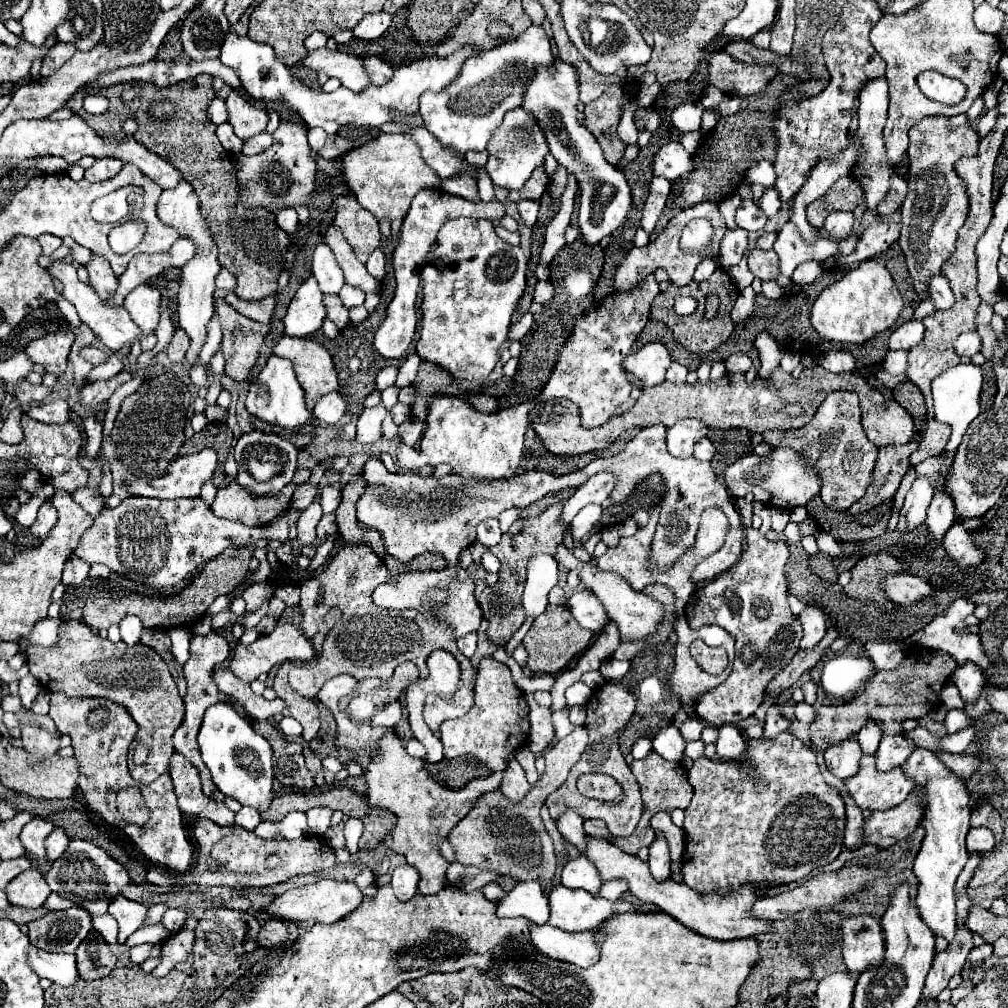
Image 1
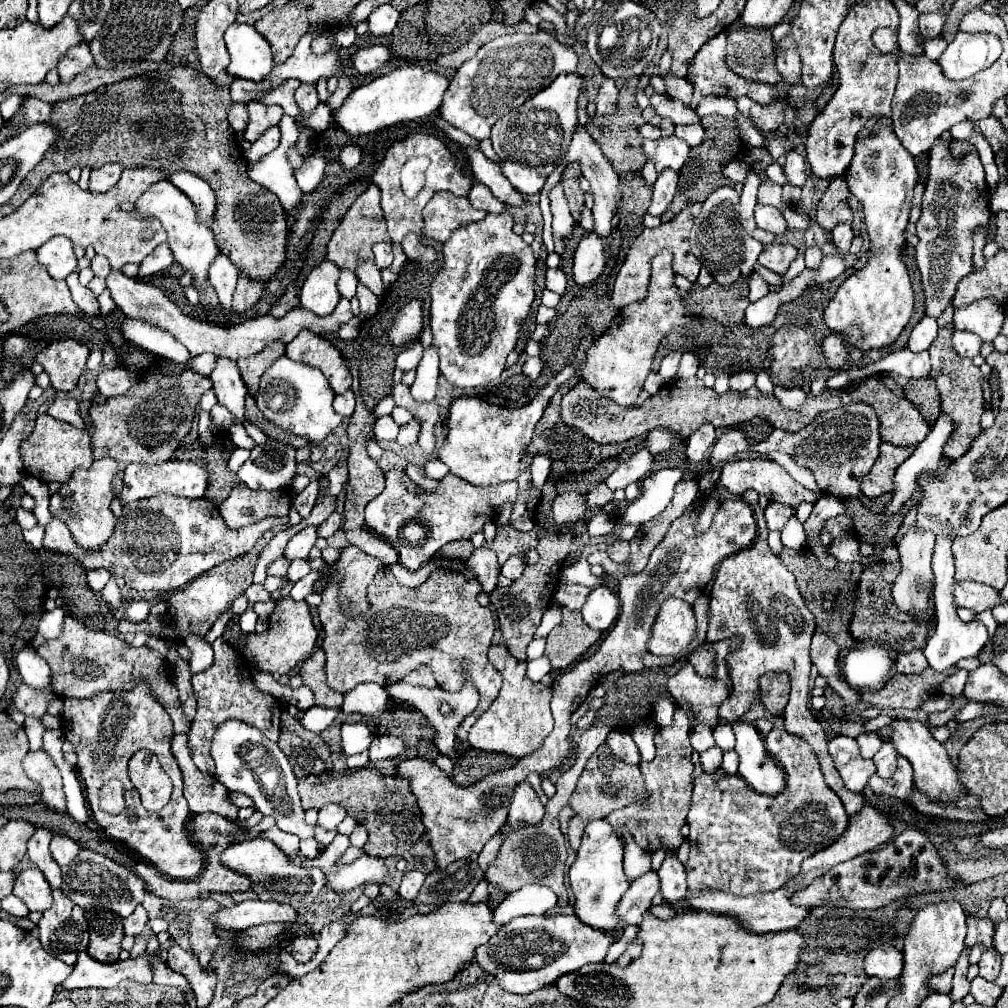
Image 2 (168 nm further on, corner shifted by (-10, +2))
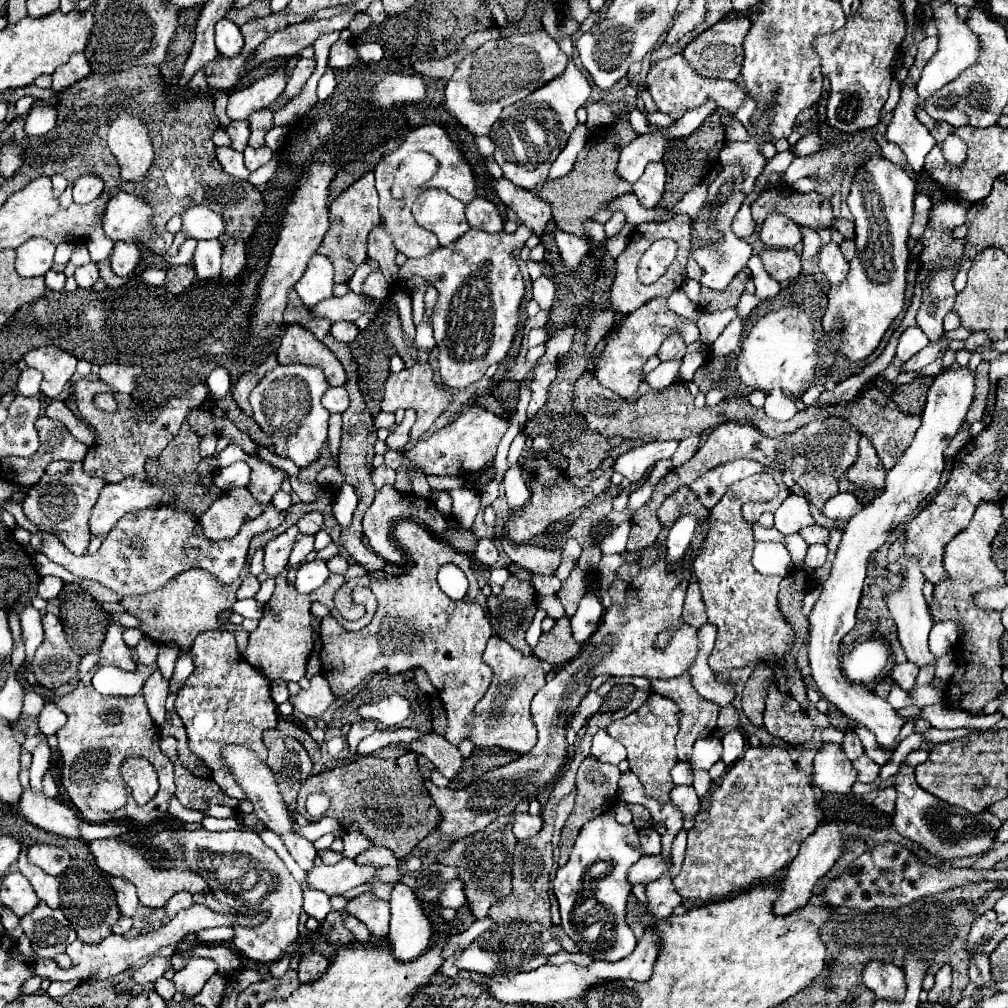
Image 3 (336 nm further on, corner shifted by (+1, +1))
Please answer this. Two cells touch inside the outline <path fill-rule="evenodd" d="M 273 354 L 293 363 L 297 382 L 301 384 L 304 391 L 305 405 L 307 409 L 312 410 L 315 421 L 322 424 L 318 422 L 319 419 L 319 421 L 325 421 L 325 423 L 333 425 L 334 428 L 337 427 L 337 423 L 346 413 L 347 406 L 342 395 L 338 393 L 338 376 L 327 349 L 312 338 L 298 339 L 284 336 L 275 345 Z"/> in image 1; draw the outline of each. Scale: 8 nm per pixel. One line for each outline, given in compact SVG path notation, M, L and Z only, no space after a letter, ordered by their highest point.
M284 336L277 342L273 354L293 363L297 382L304 391L307 409L315 408L323 395L338 391L338 376L331 355L312 338Z
M333 391L319 398L315 408L312 409L312 413L317 423L322 424L318 422L319 419L319 421L325 421L335 428L343 414L346 413L346 409L346 401L342 395L338 391Z

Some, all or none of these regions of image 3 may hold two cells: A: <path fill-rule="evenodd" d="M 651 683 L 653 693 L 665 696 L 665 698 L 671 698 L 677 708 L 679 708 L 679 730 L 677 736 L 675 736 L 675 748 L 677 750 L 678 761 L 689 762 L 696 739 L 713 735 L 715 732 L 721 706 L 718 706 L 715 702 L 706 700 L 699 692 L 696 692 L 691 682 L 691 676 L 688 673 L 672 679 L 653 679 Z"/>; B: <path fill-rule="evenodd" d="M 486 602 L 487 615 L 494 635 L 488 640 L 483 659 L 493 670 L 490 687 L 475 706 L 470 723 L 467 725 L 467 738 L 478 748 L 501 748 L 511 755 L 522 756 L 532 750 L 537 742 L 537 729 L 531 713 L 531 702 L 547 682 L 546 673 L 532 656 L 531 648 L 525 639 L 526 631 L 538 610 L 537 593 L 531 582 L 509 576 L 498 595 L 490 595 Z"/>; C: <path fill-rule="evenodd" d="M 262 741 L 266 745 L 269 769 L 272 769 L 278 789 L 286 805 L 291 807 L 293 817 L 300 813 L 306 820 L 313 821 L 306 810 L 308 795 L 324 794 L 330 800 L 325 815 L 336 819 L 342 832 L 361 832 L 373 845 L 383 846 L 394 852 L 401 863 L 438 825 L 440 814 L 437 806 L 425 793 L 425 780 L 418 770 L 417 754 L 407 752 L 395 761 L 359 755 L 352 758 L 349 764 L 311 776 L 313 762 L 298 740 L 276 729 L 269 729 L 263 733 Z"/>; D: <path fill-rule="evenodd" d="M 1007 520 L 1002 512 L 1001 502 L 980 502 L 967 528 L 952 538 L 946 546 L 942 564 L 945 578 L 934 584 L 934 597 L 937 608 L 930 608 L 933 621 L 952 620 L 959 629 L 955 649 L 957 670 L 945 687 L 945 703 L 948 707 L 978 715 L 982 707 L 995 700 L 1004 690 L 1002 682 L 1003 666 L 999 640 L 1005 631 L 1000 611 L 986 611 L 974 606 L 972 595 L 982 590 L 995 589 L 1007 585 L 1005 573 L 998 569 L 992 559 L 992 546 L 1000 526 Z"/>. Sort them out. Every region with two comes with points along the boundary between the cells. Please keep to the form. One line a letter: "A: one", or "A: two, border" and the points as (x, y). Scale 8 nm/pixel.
A: one
B: two, border (494, 634), (497, 634), (523, 654), (531, 655)
C: two, border (310, 775), (301, 784), (296, 795), (293, 807), (297, 812)
D: one

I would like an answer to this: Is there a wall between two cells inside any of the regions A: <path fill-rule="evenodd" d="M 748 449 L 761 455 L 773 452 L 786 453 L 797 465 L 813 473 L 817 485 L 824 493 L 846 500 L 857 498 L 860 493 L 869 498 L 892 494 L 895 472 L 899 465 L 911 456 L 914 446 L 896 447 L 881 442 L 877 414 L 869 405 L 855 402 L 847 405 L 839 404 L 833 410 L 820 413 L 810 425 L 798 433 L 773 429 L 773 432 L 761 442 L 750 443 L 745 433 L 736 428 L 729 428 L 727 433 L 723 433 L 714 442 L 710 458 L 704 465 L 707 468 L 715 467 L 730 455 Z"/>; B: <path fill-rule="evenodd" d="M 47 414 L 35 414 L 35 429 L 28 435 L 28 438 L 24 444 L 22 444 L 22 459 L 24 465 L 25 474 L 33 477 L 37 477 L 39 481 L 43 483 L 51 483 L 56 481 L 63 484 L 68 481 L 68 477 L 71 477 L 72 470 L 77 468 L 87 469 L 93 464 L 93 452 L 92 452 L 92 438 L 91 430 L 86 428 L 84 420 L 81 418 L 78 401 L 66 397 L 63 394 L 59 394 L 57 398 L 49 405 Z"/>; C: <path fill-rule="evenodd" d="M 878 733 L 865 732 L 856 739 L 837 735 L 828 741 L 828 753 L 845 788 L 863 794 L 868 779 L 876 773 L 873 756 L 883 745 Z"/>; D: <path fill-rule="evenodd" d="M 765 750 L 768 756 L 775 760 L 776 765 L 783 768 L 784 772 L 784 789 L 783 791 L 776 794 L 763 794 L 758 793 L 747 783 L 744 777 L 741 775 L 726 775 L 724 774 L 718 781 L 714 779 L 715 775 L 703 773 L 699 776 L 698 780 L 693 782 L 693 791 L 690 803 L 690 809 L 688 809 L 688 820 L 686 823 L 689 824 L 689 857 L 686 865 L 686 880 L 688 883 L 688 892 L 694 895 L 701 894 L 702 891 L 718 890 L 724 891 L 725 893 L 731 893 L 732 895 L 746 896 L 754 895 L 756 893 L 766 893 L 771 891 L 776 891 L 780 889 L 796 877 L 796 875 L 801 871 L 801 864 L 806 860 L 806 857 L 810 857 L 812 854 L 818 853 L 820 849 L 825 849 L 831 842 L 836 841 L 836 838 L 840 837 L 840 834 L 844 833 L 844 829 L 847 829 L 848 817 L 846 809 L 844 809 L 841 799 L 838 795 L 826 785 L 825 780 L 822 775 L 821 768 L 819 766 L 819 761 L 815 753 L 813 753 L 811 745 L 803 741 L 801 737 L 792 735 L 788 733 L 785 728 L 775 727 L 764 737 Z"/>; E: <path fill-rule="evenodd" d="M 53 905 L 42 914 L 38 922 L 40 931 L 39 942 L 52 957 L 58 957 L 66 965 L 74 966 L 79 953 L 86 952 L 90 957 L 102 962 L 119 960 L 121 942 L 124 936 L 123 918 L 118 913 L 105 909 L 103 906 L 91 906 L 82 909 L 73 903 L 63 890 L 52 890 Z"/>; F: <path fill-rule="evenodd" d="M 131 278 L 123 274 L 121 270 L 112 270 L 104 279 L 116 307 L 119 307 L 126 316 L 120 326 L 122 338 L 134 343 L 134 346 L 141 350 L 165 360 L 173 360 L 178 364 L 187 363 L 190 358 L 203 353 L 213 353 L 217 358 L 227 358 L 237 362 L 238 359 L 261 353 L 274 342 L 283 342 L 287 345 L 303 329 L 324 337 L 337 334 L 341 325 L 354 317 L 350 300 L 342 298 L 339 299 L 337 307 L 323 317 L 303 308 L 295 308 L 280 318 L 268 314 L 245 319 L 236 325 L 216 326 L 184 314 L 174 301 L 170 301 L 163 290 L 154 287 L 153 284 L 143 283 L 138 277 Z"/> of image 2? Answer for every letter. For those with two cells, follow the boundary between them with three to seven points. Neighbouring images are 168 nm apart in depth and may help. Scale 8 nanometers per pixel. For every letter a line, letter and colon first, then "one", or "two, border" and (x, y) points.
A: two, border (881, 442), (878, 445), (879, 452), (874, 462), (859, 482), (859, 488), (862, 492)
B: two, border (47, 414), (64, 420), (77, 428), (86, 429)
C: two, border (856, 739), (859, 753), (865, 758), (872, 760)
D: one
E: two, border (84, 910), (89, 935), (86, 952)
F: two, border (126, 318), (136, 317), (161, 328), (169, 333), (193, 356)

